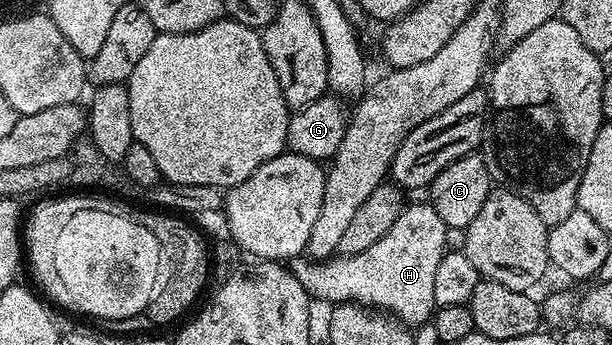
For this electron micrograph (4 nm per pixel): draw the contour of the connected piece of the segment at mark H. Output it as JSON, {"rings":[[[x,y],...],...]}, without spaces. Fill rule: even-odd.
{"rings":[[[429,202],[408,203],[397,222],[393,222],[369,250],[361,250],[361,254],[352,256],[336,255],[330,260],[296,263],[293,271],[308,297],[316,301],[331,300],[332,305],[364,304],[367,308],[386,312],[408,326],[426,324],[437,307],[433,285],[437,265],[448,251],[446,230],[445,222],[441,222],[437,210],[433,210]]]}

